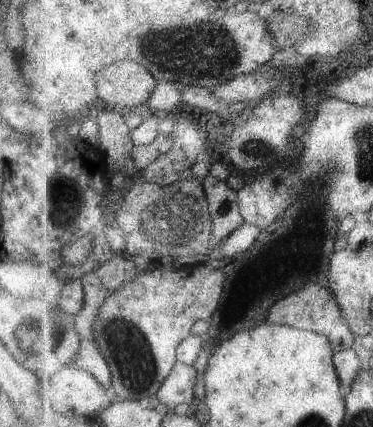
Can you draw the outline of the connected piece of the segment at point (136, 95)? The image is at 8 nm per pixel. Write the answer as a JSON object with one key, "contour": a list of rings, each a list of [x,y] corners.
{"contour":[[[119,61],[113,67],[103,69],[97,79],[101,97],[121,107],[145,105],[159,85],[153,73],[135,61]]]}

